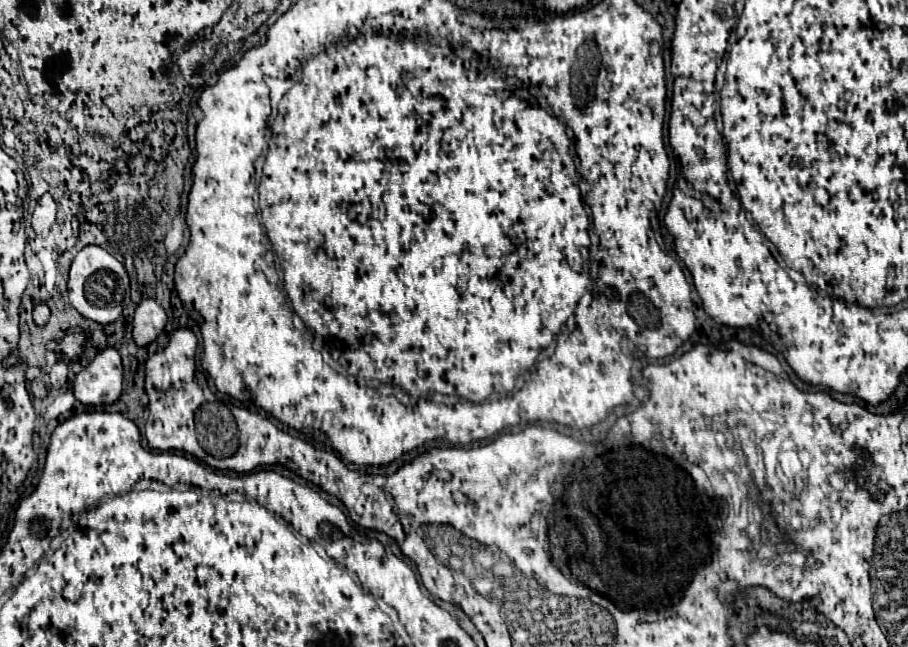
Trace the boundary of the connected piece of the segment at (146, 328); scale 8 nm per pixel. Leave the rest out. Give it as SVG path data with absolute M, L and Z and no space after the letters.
M153 299L141 301L133 319L135 343L139 347L147 347L165 329L165 323L167 323L167 315L161 305L157 305Z

